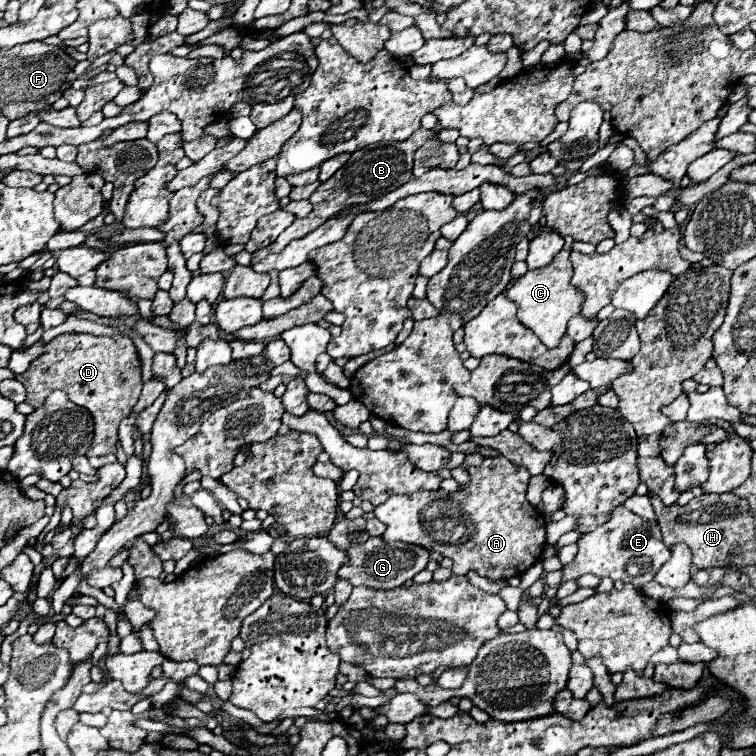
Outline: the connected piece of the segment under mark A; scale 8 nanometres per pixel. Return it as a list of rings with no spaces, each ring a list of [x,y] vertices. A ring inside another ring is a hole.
[[[486,457],[480,467],[468,467],[470,483],[462,491],[416,491],[412,495],[388,497],[374,509],[376,519],[386,525],[382,539],[386,543],[404,541],[440,551],[454,561],[454,573],[476,571],[492,581],[522,575],[540,557],[546,547],[546,519],[526,501],[530,473],[516,467],[506,457]]]

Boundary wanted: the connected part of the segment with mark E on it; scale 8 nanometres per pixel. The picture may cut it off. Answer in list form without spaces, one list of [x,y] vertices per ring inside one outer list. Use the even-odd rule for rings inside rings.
[[[618,505],[612,513],[612,519],[604,525],[598,525],[594,531],[584,533],[578,539],[578,555],[572,563],[564,565],[562,569],[562,583],[576,579],[584,573],[594,573],[598,577],[610,577],[620,579],[624,583],[632,583],[634,587],[642,587],[646,581],[652,581],[656,571],[670,559],[670,547],[664,545],[662,533],[658,529],[658,523],[650,523],[636,513],[630,513],[624,505]],[[628,563],[636,565],[636,575],[628,573]]]

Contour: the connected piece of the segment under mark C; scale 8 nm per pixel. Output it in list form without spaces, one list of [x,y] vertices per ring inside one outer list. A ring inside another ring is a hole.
[[[560,251],[554,261],[546,269],[528,271],[522,275],[510,289],[504,291],[504,295],[518,305],[518,321],[526,325],[536,337],[550,349],[554,349],[560,339],[566,333],[568,321],[580,313],[580,305],[584,297],[576,287],[570,283],[572,279],[572,263],[570,263],[570,251]]]

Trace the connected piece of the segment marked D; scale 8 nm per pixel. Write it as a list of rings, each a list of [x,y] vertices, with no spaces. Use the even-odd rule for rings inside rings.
[[[64,333],[46,345],[46,353],[16,379],[26,387],[30,403],[38,409],[54,389],[64,389],[72,403],[86,407],[94,417],[94,439],[86,453],[108,455],[118,451],[118,425],[130,415],[142,389],[141,363],[130,337],[94,337],[84,333]]]

